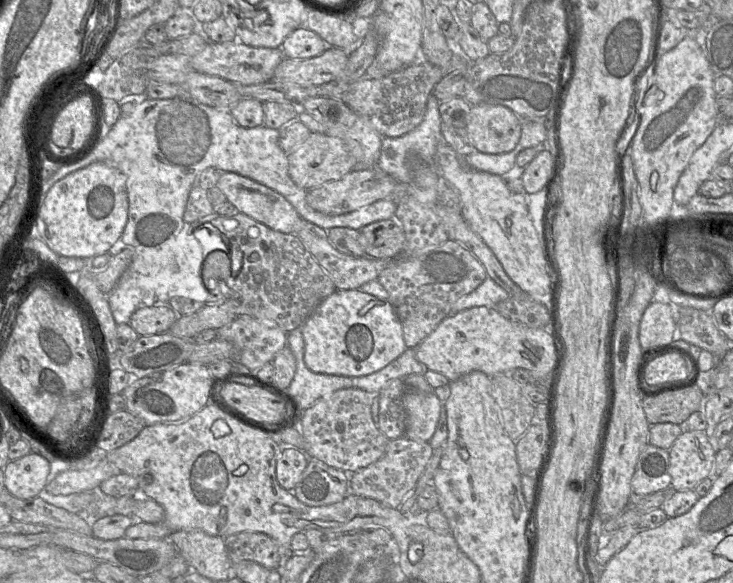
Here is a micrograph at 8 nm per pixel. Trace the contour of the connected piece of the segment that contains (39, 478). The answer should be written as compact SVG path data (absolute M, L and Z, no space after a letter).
M29 454L10 460L4 467L6 490L20 499L37 497L48 483L50 462L39 454Z

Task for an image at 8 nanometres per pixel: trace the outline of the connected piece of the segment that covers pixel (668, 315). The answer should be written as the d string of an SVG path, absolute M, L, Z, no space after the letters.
M651 302L639 325L639 343L643 353L650 350L675 346L677 325L675 307L671 304Z

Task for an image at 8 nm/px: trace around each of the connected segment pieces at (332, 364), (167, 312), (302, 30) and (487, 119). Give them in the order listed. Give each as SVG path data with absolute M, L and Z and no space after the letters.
M359 289L336 290L325 298L302 325L304 363L315 373L365 376L399 357L406 345L394 307Z
M158 304L137 309L129 324L139 336L149 336L169 332L178 317L168 304Z
M298 27L285 38L281 50L284 57L307 59L322 54L327 47L317 33L306 27Z
M502 105L472 106L466 132L475 150L485 154L512 151L521 136L522 119Z

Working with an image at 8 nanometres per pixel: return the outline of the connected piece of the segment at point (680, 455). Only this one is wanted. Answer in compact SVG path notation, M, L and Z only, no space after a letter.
M684 430L669 452L669 474L674 491L694 490L704 479L713 475L716 451L703 431Z

